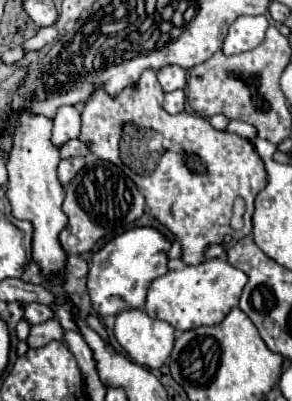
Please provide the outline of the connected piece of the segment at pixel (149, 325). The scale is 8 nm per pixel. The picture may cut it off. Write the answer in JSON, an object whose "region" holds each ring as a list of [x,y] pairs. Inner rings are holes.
{"region":[[[139,309],[119,313],[113,333],[123,351],[147,369],[159,369],[171,355],[175,341],[175,329],[167,321],[151,319]]]}

